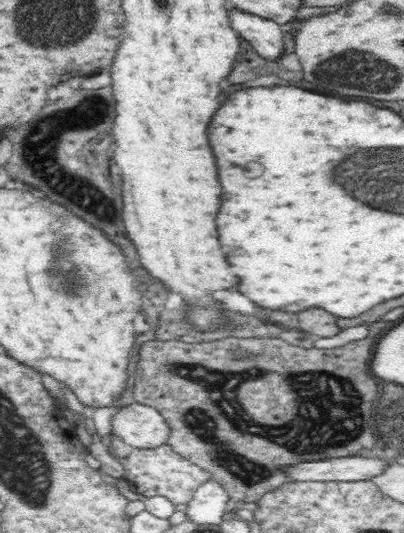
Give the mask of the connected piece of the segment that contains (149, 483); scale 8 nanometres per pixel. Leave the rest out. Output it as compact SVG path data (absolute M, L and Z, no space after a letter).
M111 432L109 446L106 449L123 464L124 479L133 487L135 496L141 498L161 496L169 499L173 505L188 504L193 499L195 490L211 478L209 472L177 454L169 444L152 449L135 448L125 444L114 432Z

